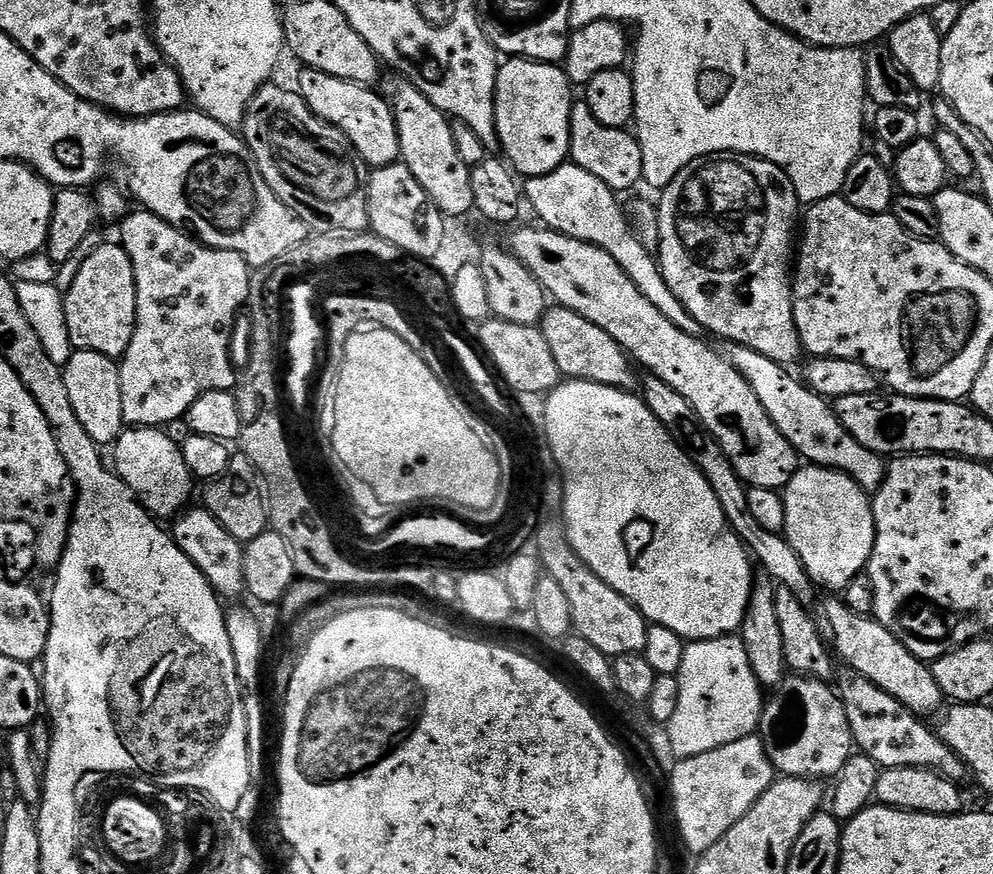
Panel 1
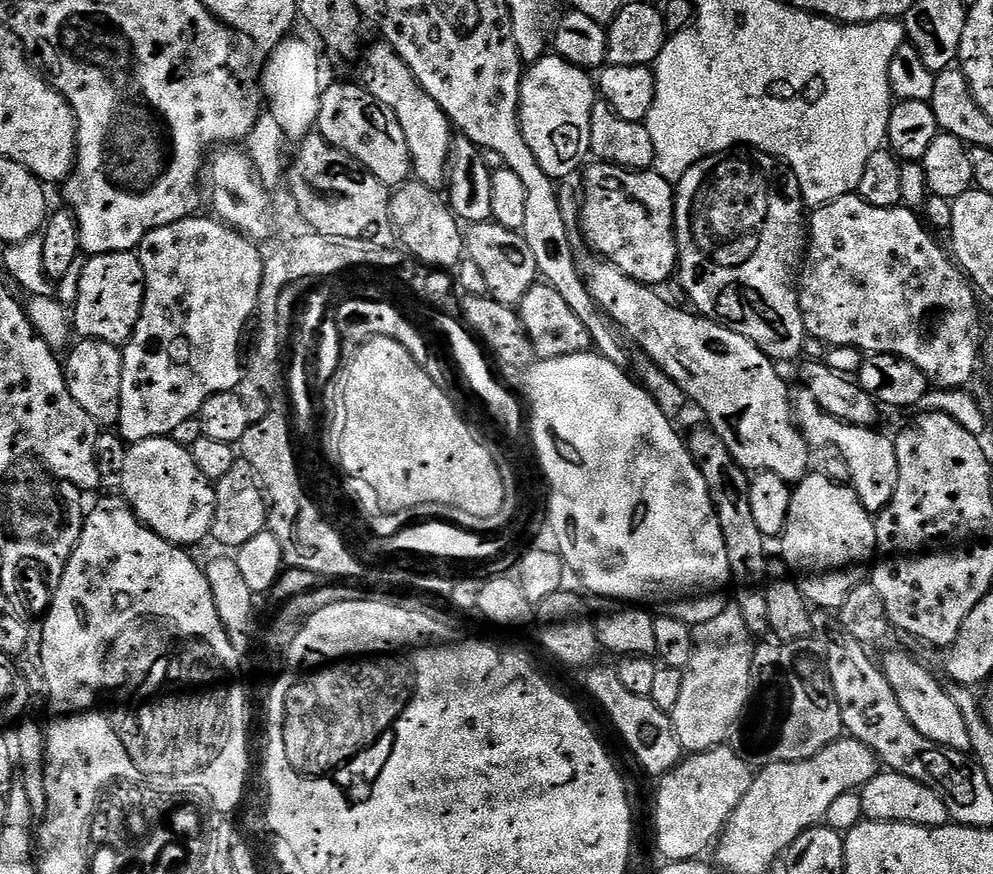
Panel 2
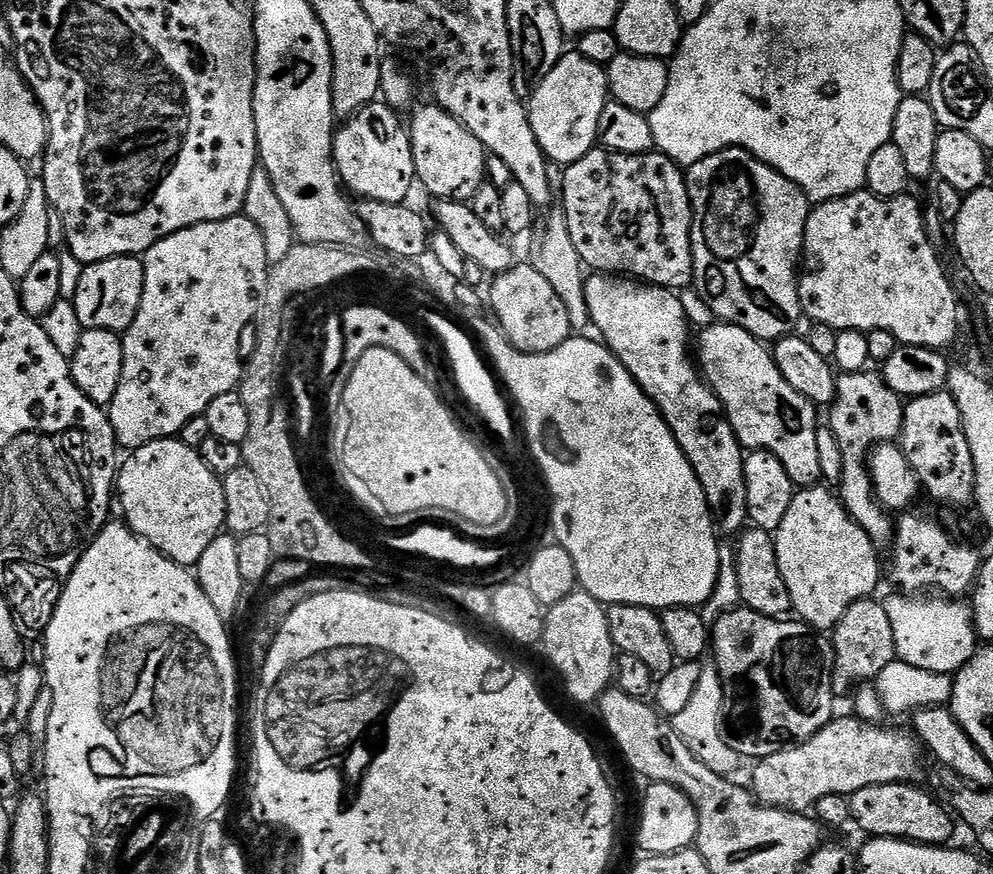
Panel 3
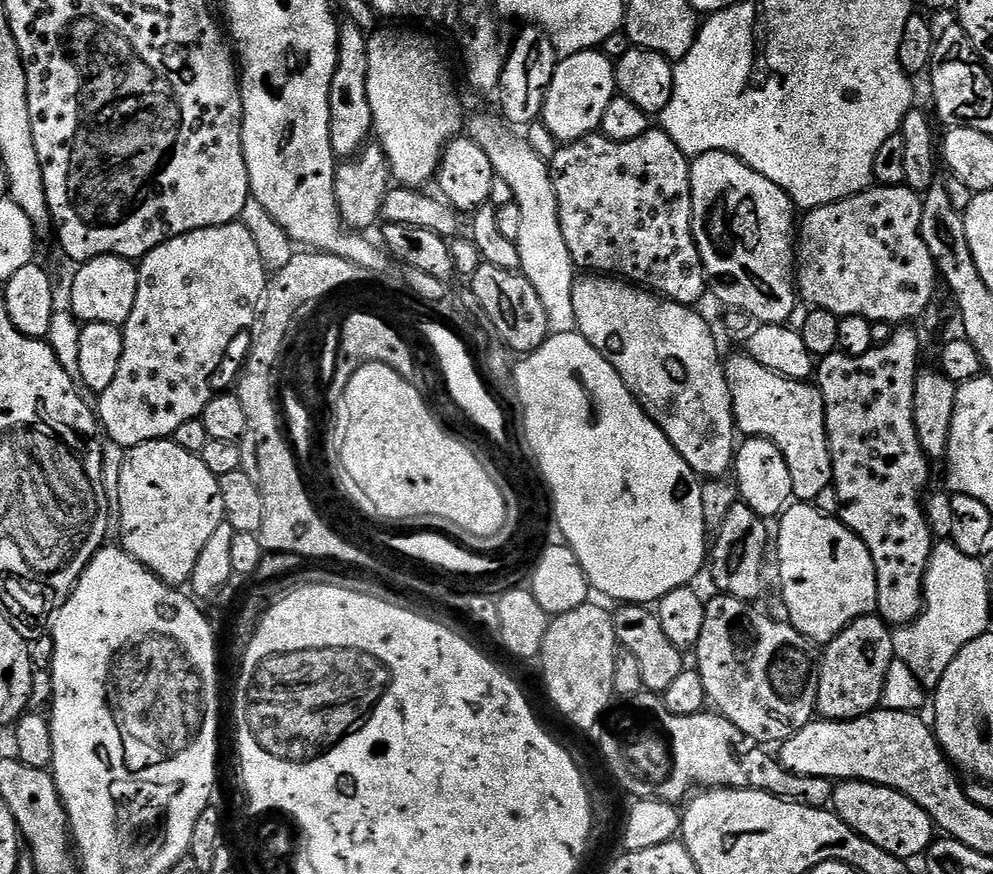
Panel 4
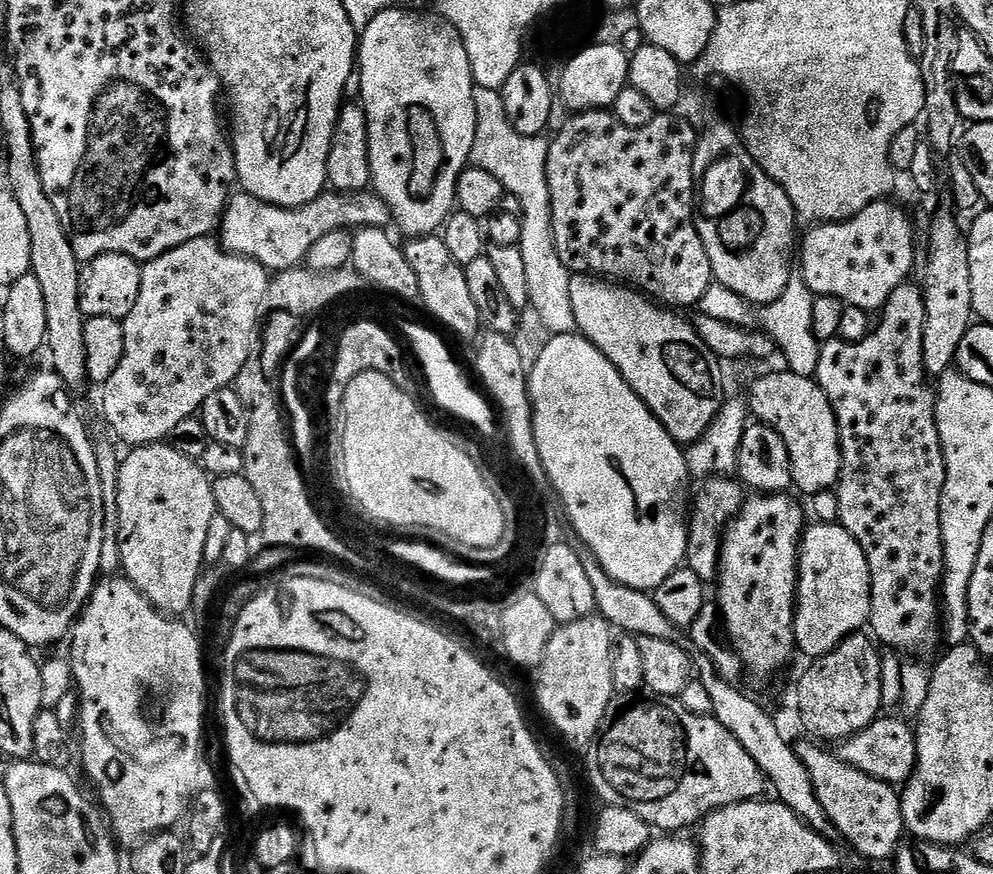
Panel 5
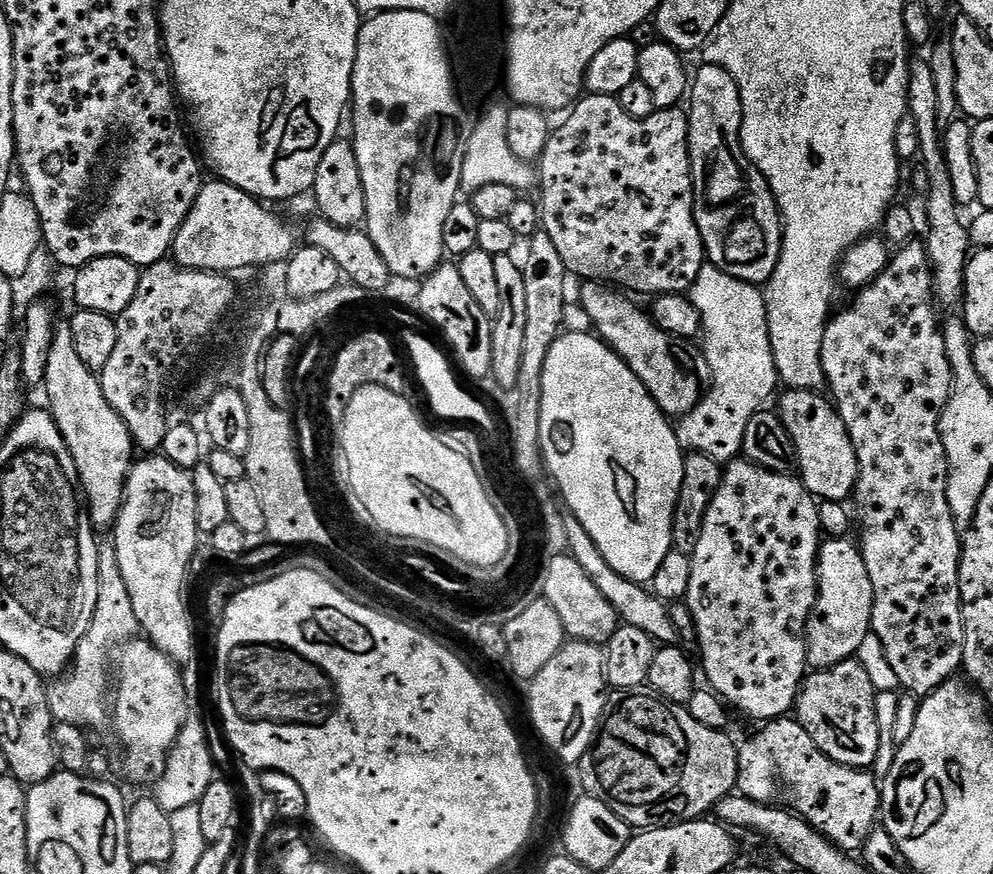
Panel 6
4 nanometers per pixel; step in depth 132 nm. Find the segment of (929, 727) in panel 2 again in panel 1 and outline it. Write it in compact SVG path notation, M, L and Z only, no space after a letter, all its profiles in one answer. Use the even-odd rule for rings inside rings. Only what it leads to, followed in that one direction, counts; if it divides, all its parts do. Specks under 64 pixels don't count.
M828 599L832 600L825 602L824 616L828 619L827 631L830 633L835 655L839 659L841 656L851 671L874 682L874 686L886 690L886 694L898 698L898 702L902 702L914 715L928 718L931 712L939 713L940 703L945 703L946 698L938 682L934 682L931 667L910 654L910 650L906 650L906 646L902 646L902 642L898 642L898 638L894 638L894 634L890 634L890 630L886 630L886 626L882 626L872 616L854 614L854 610L850 610L843 599Z

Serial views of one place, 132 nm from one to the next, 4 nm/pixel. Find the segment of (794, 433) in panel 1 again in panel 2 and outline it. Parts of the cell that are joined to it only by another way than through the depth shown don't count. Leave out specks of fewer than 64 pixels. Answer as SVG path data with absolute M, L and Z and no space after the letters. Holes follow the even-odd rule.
M800 390L794 396L794 415L796 424L804 433L806 442L813 449L836 448L838 455L844 459L848 467L847 479L851 487L860 495L862 506L867 512L878 514L894 498L894 490L898 486L898 458L896 442L891 435L883 436L875 427L863 428L857 424L847 424L822 410L814 396Z

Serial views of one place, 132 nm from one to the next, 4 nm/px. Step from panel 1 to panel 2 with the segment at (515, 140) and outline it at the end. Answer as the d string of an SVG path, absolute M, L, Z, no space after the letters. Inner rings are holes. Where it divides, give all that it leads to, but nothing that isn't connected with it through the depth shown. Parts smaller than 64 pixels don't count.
M546 54L538 61L538 63L527 65L526 71L520 78L520 129L526 138L526 146L530 146L530 150L534 154L534 158L538 158L538 166L542 166L542 170L546 170L546 174L551 176L553 181L556 182L560 182L560 179L562 179L563 176L570 175L576 167L579 169L590 156L590 118L592 117L592 108L598 102L598 88L594 83L593 77L591 80L588 76L591 75L589 75L585 69L574 66L570 62L566 62L561 56Z

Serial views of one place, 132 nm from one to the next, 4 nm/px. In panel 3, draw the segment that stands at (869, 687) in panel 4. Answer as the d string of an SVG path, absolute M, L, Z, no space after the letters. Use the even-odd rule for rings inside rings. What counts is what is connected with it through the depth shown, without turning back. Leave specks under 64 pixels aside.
M876 598L859 600L842 614L837 622L830 643L834 653L834 668L848 680L856 682L872 682L890 662L896 659L894 646L894 630L890 626L890 617L886 614L883 603Z

